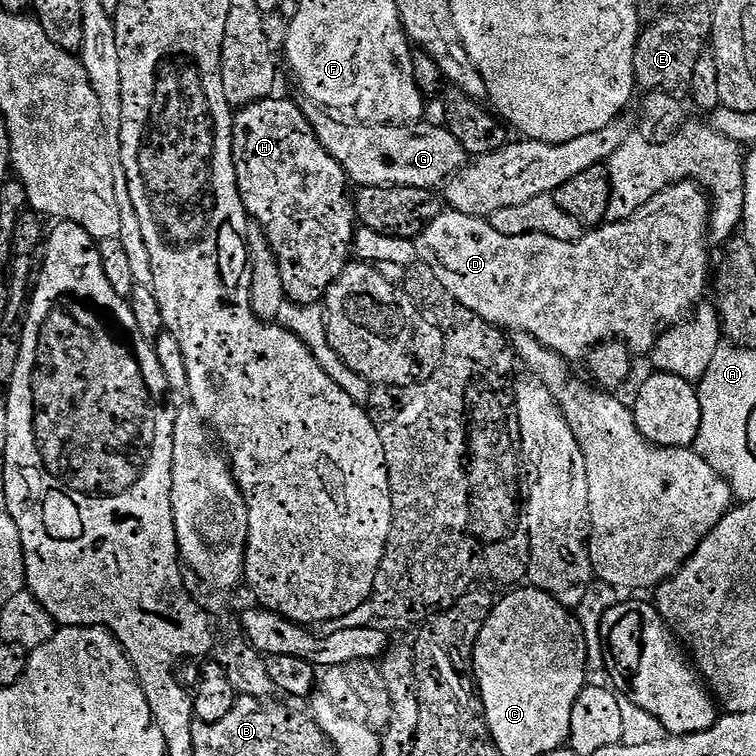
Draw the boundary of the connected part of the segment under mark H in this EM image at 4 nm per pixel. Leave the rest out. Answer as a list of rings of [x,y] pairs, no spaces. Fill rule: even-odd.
[[[276,99],[259,100],[253,104],[246,105],[246,107],[239,109],[235,113],[232,122],[232,161],[234,162],[234,170],[236,171],[236,181],[238,182],[238,190],[240,191],[242,202],[245,204],[245,210],[247,210],[249,217],[255,223],[257,220],[268,232],[267,247],[276,256],[277,264],[281,268],[282,282],[285,286],[287,299],[293,304],[319,305],[323,301],[324,293],[328,291],[329,286],[340,277],[342,270],[350,262],[350,253],[353,251],[353,243],[357,238],[358,229],[356,205],[350,192],[348,196],[348,188],[350,189],[349,176],[319,142],[315,130],[311,126],[311,122],[308,121],[305,109],[300,109],[298,105],[291,104],[288,100]]]

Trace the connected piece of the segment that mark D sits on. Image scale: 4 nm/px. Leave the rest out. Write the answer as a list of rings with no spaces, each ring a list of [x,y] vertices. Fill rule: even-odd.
[[[683,180],[681,184],[671,184],[666,190],[662,190],[650,202],[646,202],[630,218],[615,222],[605,222],[595,230],[585,231],[585,234],[577,242],[562,242],[557,238],[543,236],[540,233],[522,234],[520,237],[506,237],[494,230],[487,219],[470,214],[462,214],[453,210],[441,211],[440,215],[433,218],[430,223],[421,230],[415,238],[416,250],[419,259],[438,274],[438,282],[450,290],[450,294],[466,310],[476,312],[486,322],[495,324],[501,330],[515,330],[525,332],[532,336],[540,344],[554,350],[559,356],[569,362],[587,357],[588,353],[601,342],[623,341],[632,354],[644,352],[651,353],[653,346],[660,341],[660,333],[667,332],[674,324],[679,324],[695,309],[696,305],[705,299],[704,287],[710,284],[710,268],[708,272],[708,244],[710,245],[710,233],[708,230],[708,217],[710,215],[710,201],[707,192],[699,184]]]

